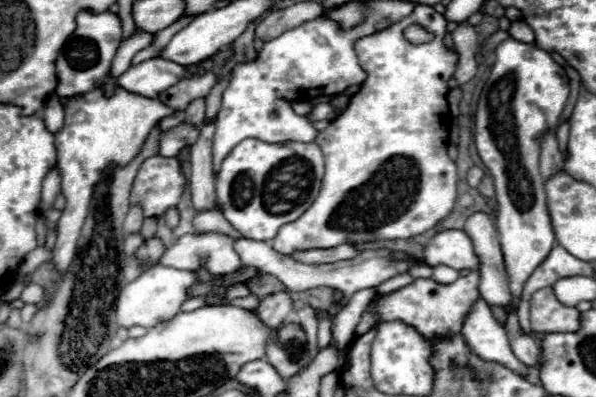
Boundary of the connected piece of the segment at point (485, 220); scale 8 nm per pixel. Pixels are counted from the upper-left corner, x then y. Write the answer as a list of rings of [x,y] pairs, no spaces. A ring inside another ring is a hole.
[[[471,213],[463,231],[473,241],[479,257],[479,293],[489,305],[509,305],[509,281],[503,265],[503,255],[497,239],[495,221],[487,213]]]

